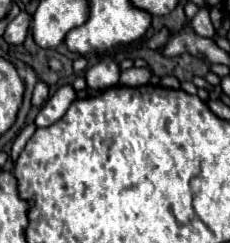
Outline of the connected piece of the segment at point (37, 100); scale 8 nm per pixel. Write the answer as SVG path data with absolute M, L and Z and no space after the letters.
M38 81L36 89L34 89L34 95L32 95L32 105L40 107L46 99L48 99L48 85L42 83L42 81Z

